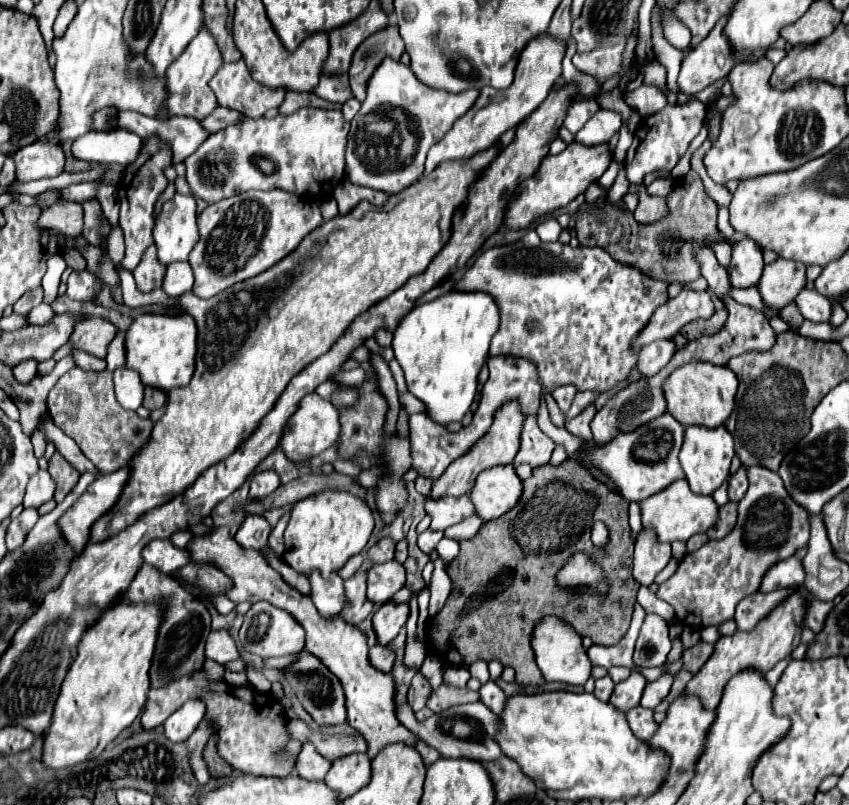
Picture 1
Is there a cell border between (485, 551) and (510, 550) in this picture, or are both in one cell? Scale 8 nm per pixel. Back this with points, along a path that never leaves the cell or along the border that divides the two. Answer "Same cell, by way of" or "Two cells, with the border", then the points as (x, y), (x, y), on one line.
Same cell, by way of (497, 551)

